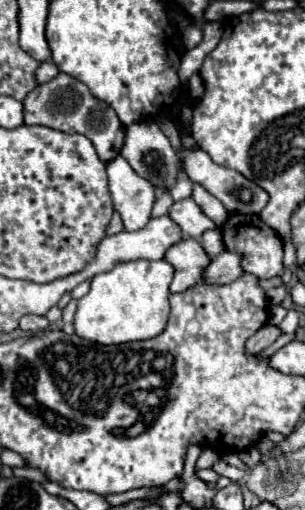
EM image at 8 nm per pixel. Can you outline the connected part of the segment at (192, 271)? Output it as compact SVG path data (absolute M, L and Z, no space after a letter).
M186 238L176 246L170 246L168 254L164 254L164 260L174 266L170 292L184 292L202 280L202 270L208 266L210 256L206 256L194 238Z

